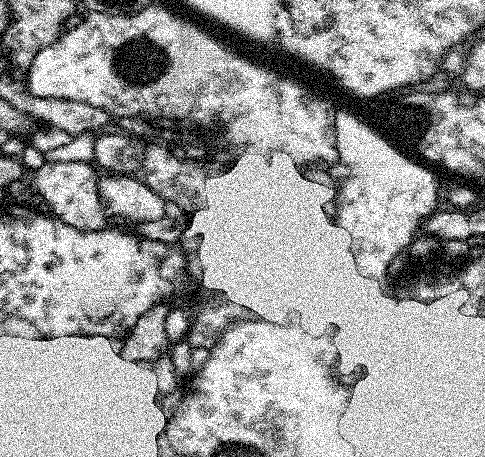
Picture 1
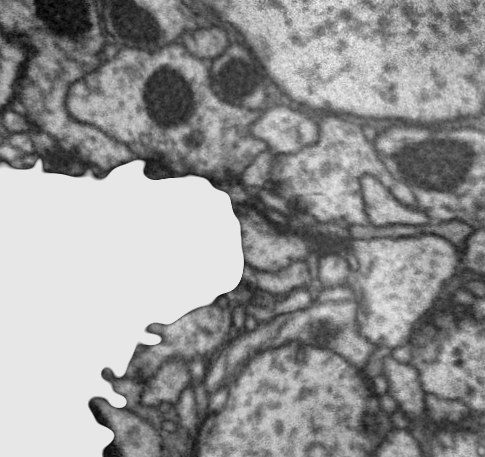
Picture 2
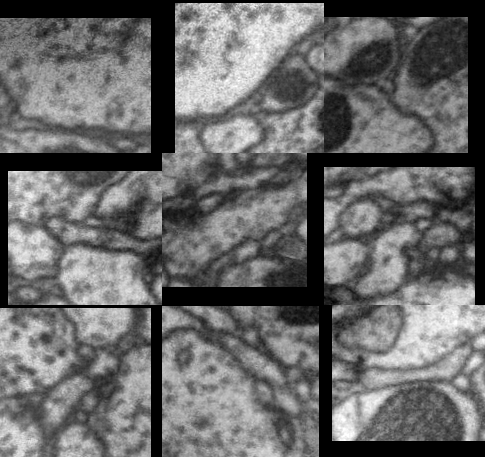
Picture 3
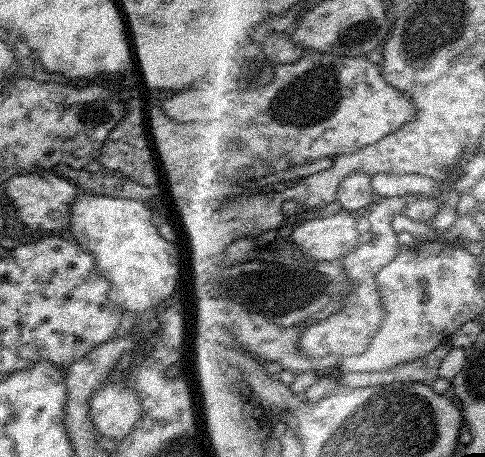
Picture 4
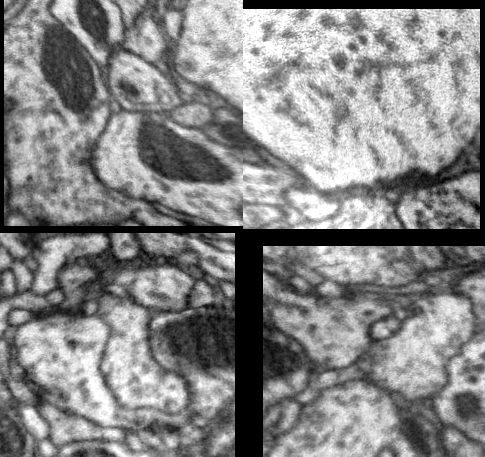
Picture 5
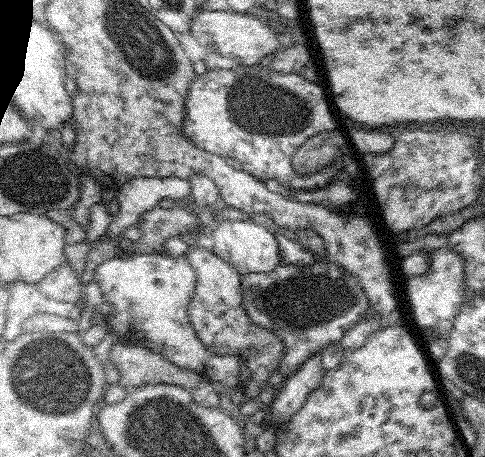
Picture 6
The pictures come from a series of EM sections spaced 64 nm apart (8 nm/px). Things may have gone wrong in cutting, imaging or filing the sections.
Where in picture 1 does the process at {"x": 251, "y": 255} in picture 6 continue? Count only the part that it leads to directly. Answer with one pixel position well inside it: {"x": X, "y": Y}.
{"x": 130, "y": 199}

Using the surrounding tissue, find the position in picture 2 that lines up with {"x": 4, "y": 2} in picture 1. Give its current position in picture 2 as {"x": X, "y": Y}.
{"x": 29, "y": 34}

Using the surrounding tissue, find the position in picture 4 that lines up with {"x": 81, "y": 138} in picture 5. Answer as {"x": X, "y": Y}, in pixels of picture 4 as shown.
{"x": 408, "y": 94}

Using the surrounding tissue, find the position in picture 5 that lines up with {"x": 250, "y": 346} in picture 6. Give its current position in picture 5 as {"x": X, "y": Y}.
{"x": 169, "y": 391}

